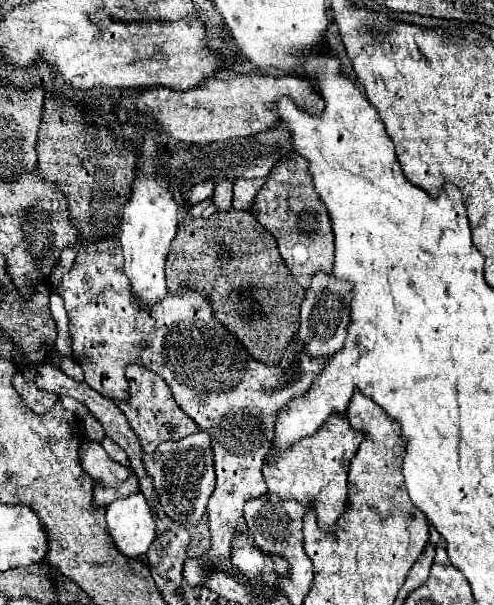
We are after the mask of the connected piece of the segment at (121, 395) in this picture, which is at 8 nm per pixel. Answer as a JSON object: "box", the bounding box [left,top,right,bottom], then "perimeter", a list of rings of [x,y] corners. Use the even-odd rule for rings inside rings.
{"box":[57,238,329,586],"perimeter":[[[117,238],[99,240],[99,242],[81,242],[75,264],[69,272],[61,276],[57,284],[57,294],[65,300],[65,310],[69,316],[69,330],[73,342],[73,358],[85,372],[85,382],[97,390],[101,396],[113,396],[119,400],[127,400],[129,386],[125,378],[125,368],[129,364],[141,364],[163,376],[167,386],[171,386],[173,398],[185,410],[185,414],[211,436],[213,446],[213,466],[217,474],[217,486],[207,502],[209,530],[211,530],[211,548],[207,556],[187,558],[185,560],[185,582],[189,586],[201,586],[207,578],[213,558],[229,556],[235,534],[247,534],[247,526],[243,520],[243,504],[249,498],[261,498],[267,492],[261,466],[265,456],[269,454],[269,446],[273,444],[273,422],[277,420],[277,410],[289,402],[289,398],[297,398],[297,394],[305,394],[313,384],[313,378],[321,372],[321,366],[329,360],[329,356],[309,356],[305,354],[299,338],[291,338],[289,348],[281,356],[277,364],[263,364],[255,360],[243,344],[239,344],[237,336],[229,334],[221,322],[217,322],[211,302],[207,294],[195,290],[181,290],[177,294],[167,292],[167,296],[153,304],[151,308],[141,308],[137,298],[129,292],[129,278],[123,272],[123,254]],[[289,368],[295,368],[295,376],[289,376]]]}

